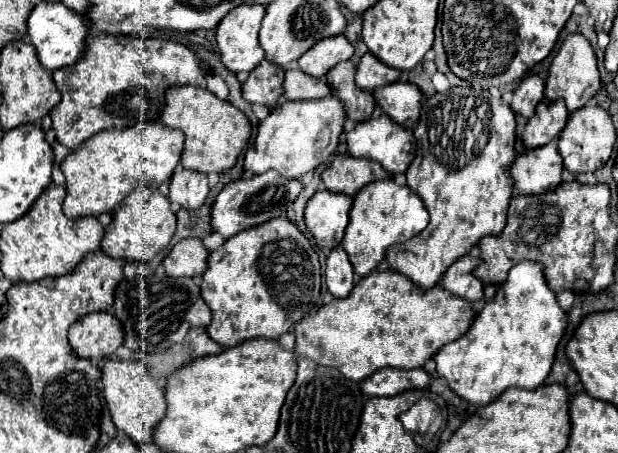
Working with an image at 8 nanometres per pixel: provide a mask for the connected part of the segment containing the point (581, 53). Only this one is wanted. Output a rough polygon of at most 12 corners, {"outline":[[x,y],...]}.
{"outline":[[569,34],[549,68],[545,96],[567,110],[599,88],[597,58],[583,34]]}

